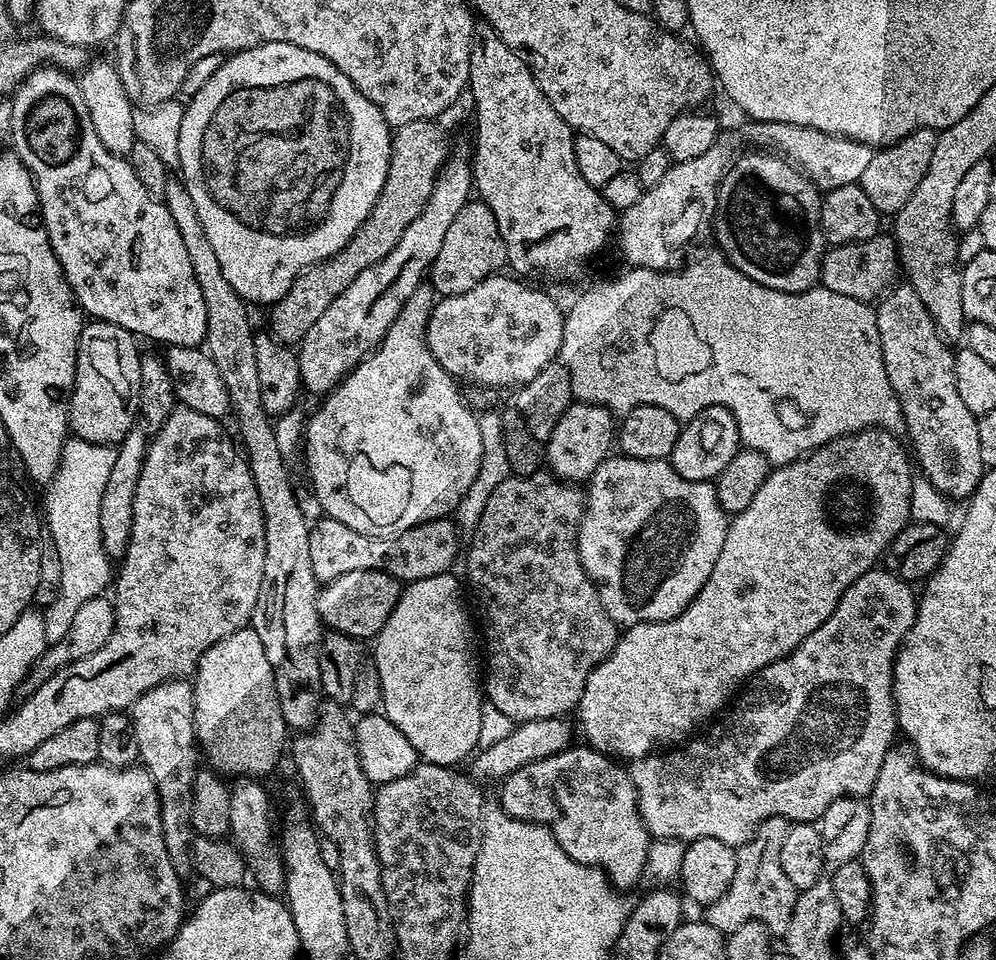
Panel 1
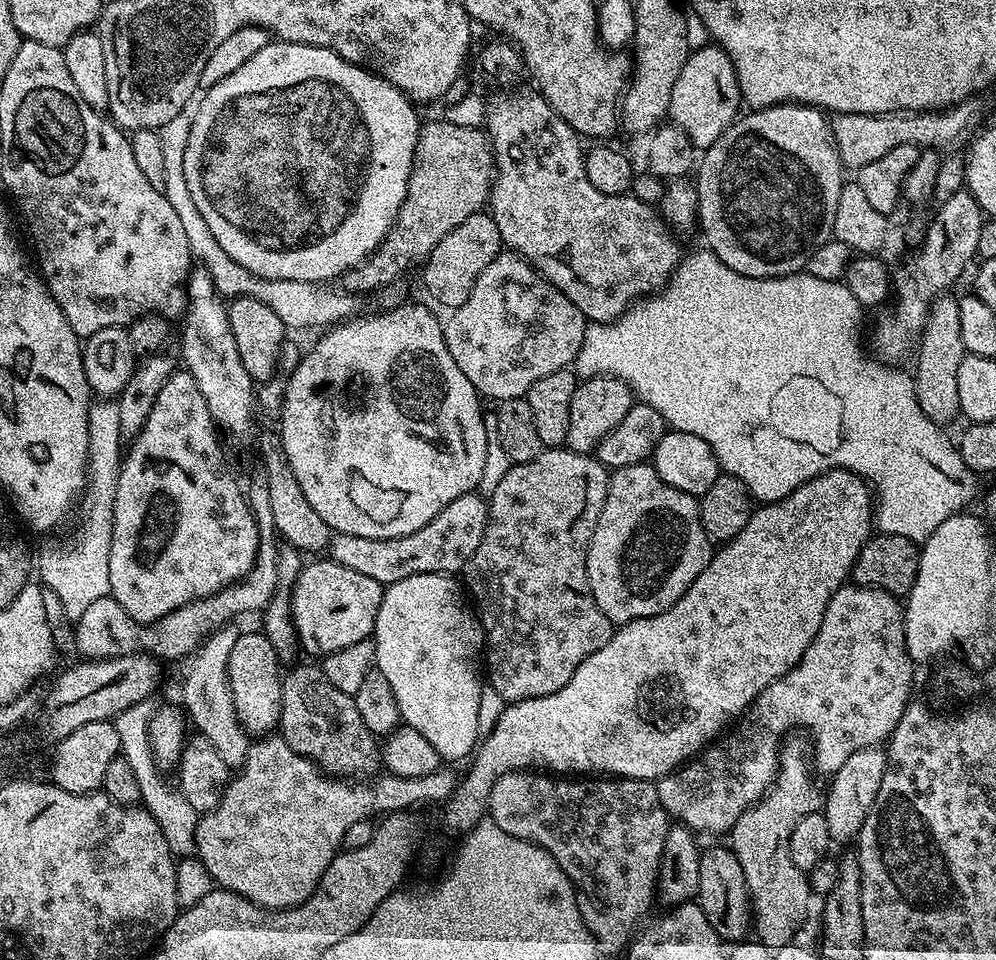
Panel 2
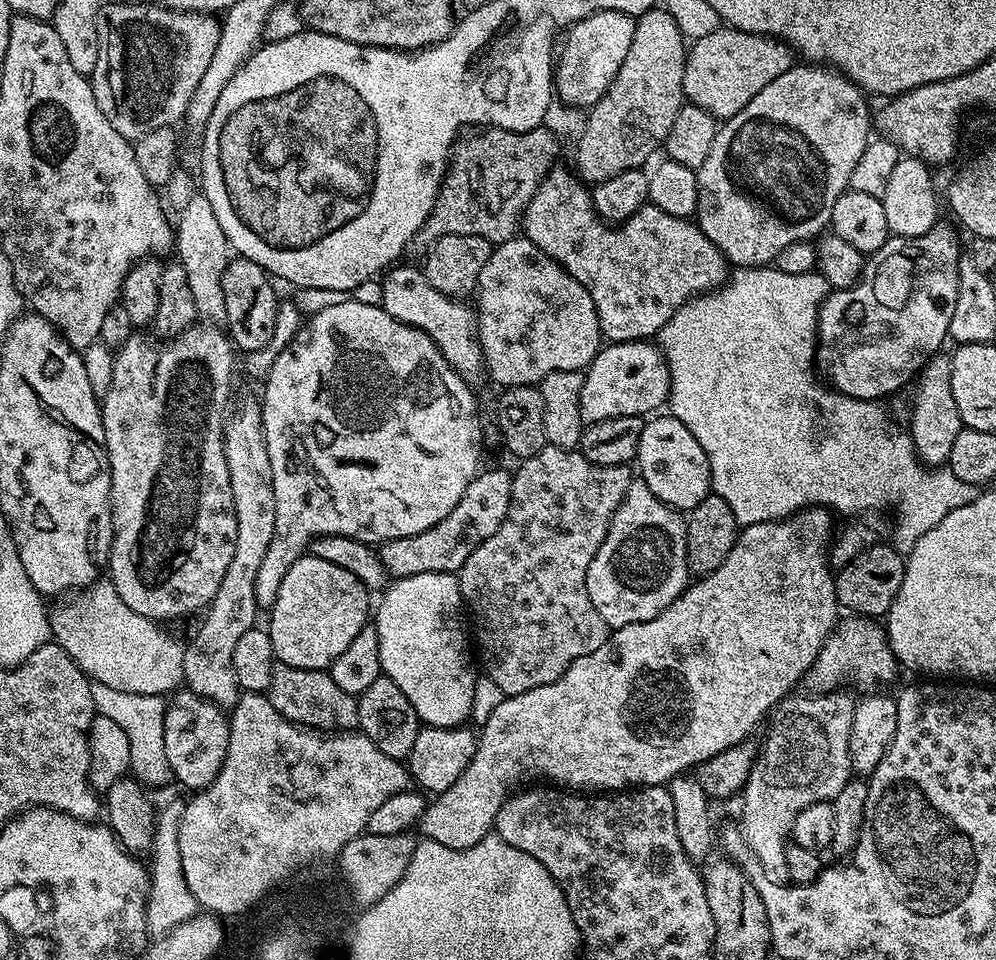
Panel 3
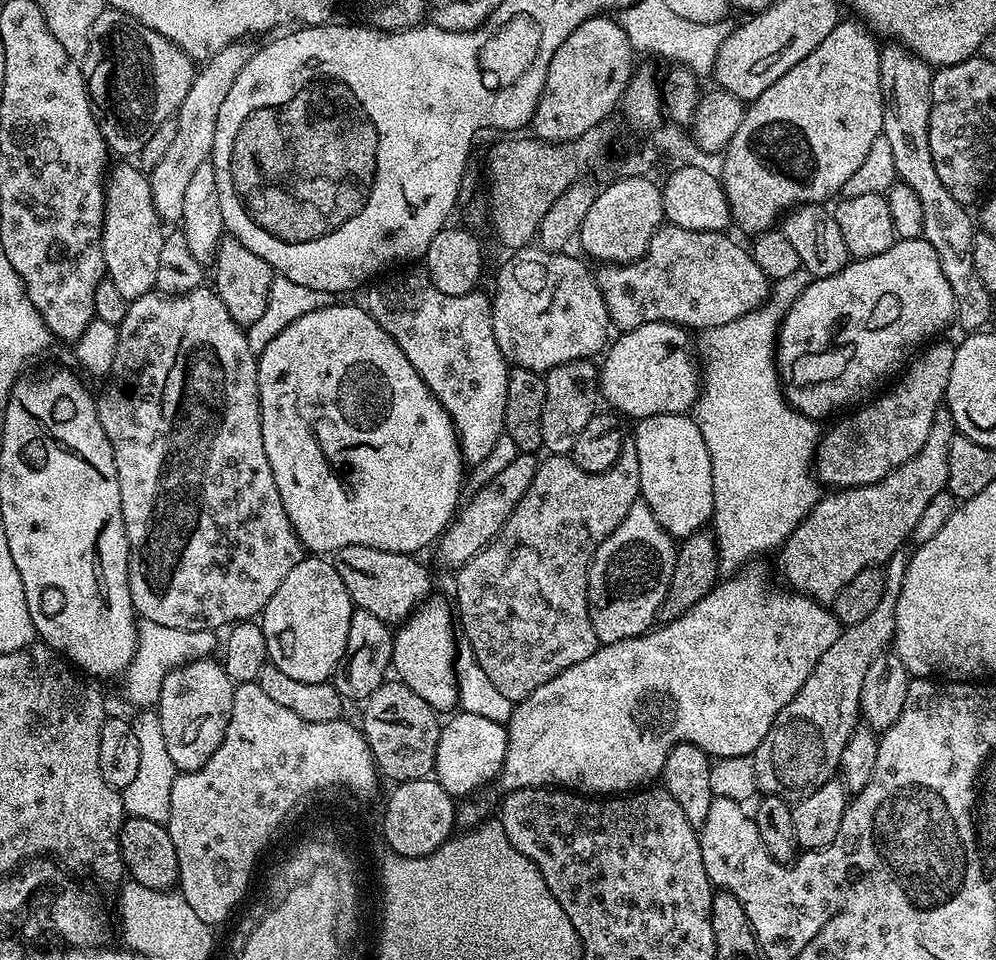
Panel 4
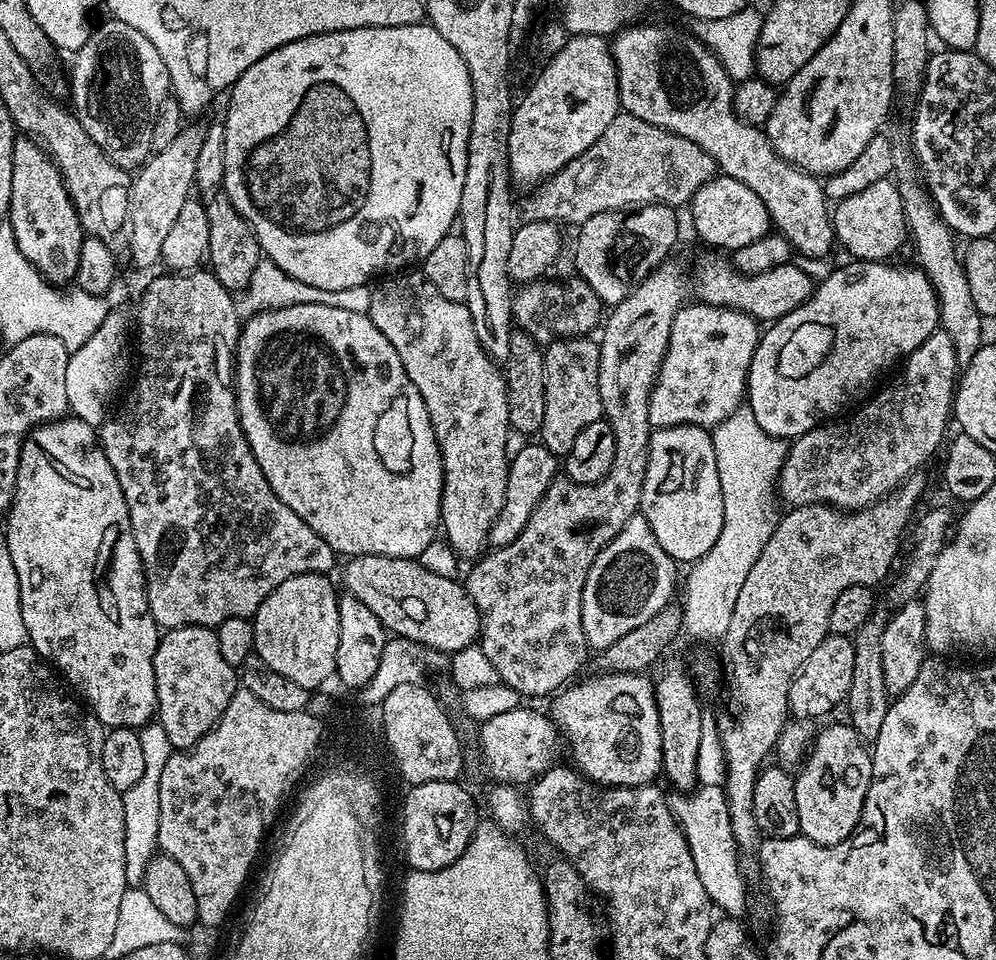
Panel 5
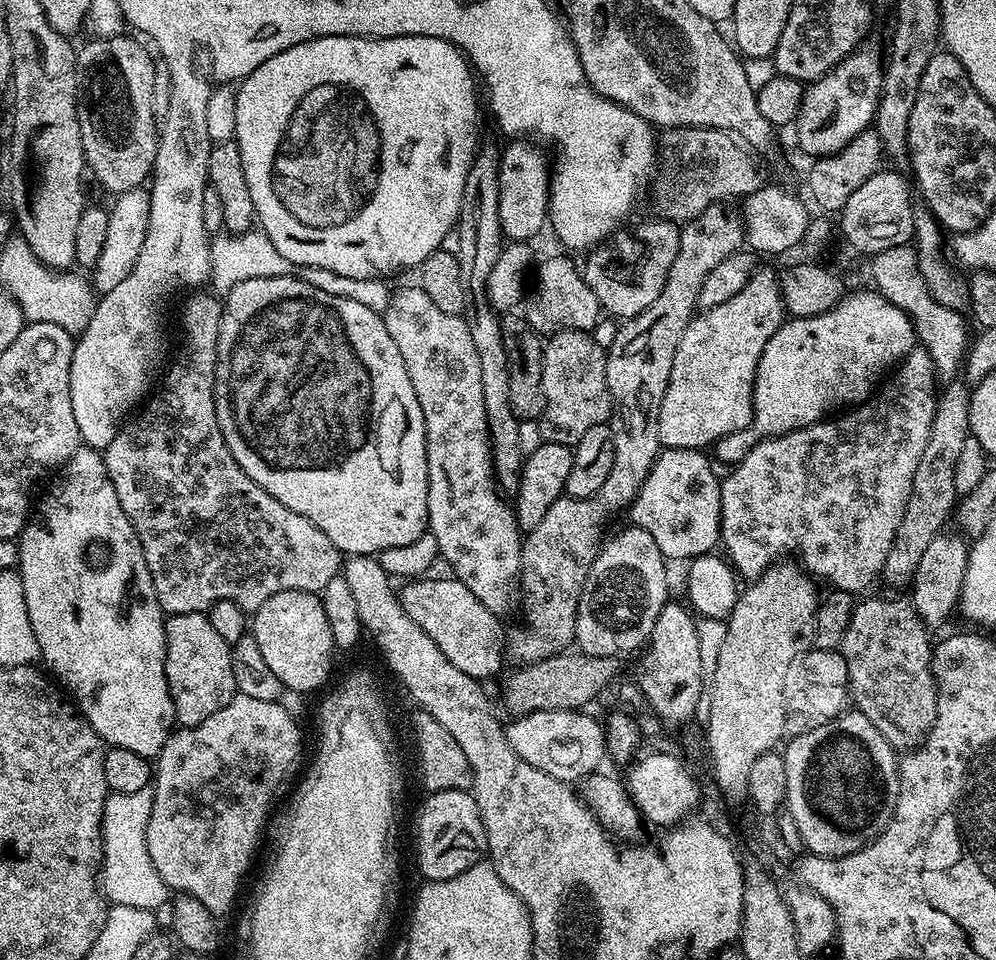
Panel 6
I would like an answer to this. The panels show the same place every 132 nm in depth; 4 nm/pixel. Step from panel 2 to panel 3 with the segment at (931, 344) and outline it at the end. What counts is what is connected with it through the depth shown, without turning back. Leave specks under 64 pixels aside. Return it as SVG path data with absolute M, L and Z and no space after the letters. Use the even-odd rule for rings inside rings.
M937 354L920 369L914 381L916 393L912 396L912 428L910 435L916 448L916 457L921 464L929 466L947 465L950 449L963 430L962 414L958 414L958 402L954 402L954 390L950 387L950 370L952 365L949 357Z

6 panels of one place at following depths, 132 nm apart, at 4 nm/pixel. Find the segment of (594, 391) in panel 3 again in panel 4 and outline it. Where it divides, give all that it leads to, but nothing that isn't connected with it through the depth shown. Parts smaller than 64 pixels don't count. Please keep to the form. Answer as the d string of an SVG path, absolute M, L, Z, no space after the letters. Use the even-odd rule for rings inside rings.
M646 322L642 326L637 328L629 328L619 333L620 337L613 339L611 343L607 345L606 351L603 353L602 361L599 365L600 369L600 396L603 399L608 399L607 407L615 410L621 417L627 418L632 416L633 421L641 420L643 416L657 416L663 412L678 412L681 414L687 413L689 409L695 405L698 397L700 397L700 390L702 387L702 372L698 367L697 357L694 355L694 340L691 340L689 329L683 328L678 324L667 324L666 322Z

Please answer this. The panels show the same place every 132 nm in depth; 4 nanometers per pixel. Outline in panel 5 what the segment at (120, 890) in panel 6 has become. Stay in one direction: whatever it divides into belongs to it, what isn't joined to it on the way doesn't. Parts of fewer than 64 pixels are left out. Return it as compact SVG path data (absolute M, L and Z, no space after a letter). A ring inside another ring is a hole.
M161 732L141 733L141 749L145 760L146 774L133 788L122 793L126 810L126 882L129 886L140 886L144 883L146 866L158 852L159 823L159 779L162 778L163 767L173 754L170 740Z

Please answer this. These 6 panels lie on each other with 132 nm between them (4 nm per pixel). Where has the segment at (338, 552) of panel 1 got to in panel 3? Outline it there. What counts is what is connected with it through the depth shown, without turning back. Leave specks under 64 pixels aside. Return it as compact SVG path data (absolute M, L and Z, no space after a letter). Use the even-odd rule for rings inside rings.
M504 468L481 470L466 486L466 494L458 498L458 506L442 518L430 530L422 530L422 534L410 534L406 538L394 538L379 545L380 564L389 577L401 580L414 574L442 574L443 572L459 573L460 567L502 526L510 510L510 486L512 472Z

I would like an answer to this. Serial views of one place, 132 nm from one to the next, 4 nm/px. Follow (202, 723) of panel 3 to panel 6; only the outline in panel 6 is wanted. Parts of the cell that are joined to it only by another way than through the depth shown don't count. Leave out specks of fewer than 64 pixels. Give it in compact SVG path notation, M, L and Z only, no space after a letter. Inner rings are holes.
M174 614L164 621L166 630L166 682L174 702L177 725L189 728L206 722L238 695L234 682L232 645L214 631L207 615Z

